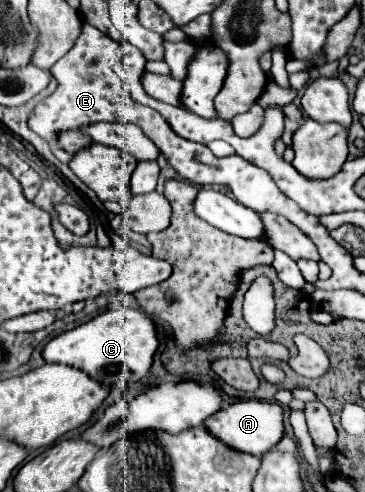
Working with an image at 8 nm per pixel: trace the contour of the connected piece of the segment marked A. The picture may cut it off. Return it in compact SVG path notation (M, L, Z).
M241 400L235 404L229 404L221 408L221 412L209 416L205 420L205 426L227 446L253 454L263 456L271 448L277 446L277 442L283 438L283 408L277 402L261 402L261 400Z

